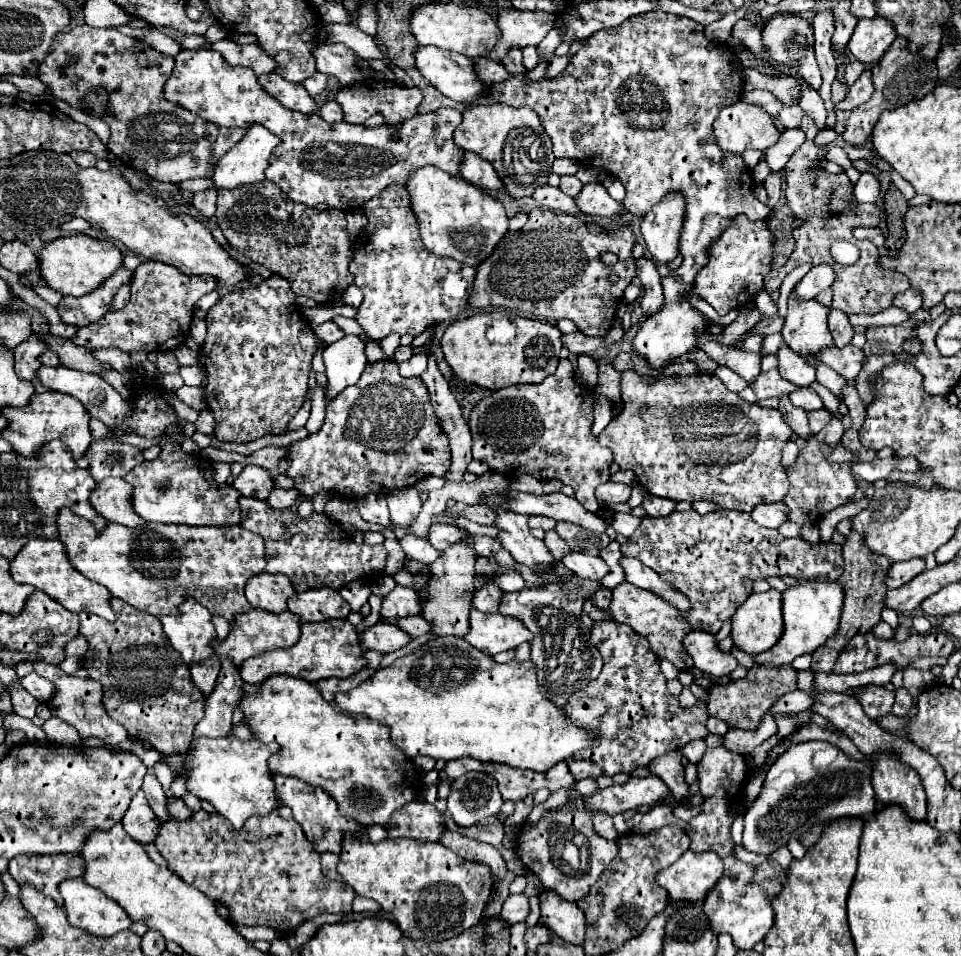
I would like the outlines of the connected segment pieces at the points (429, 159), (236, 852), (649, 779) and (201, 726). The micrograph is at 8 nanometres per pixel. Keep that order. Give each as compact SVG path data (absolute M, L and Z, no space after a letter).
M210 48L200 50L180 50L174 58L176 66L168 82L164 84L164 96L170 102L176 102L190 112L196 112L204 120L214 122L216 126L224 128L248 128L252 124L266 126L272 134L280 136L282 144L272 152L270 166L266 168L266 178L276 182L290 200L306 204L310 208L316 208L318 204L328 204L330 208L338 210L358 210L366 200L376 196L380 190L384 190L388 184L406 184L412 170L422 166L436 166L452 176L460 174L460 162L464 152L454 144L452 134L456 126L462 122L460 112L454 108L440 108L430 114L416 114L408 118L400 128L390 126L378 126L378 128L364 128L364 126L352 126L346 122L328 124L320 120L318 114L302 114L286 110L282 104L278 104L268 92L264 92L256 80L256 74L248 68L236 68L226 64L226 60L220 56L220 52Z
M280 806L270 816L252 816L242 832L248 840L238 844L238 832L234 832L228 820L220 814L208 816L200 810L188 822L170 820L162 824L154 844L168 860L172 872L204 892L210 900L224 904L230 910L232 922L238 926L268 926L288 936L304 920L322 912L352 912L354 890L322 874L320 854L294 822L290 808Z
M648 774L646 778L630 778L626 784L614 784L610 788L598 790L594 796L584 798L590 812L606 812L610 816L636 810L642 804L652 806L658 800L664 800L670 794L670 788L658 776Z
M216 686L206 698L206 714L198 722L198 726L194 730L194 738L228 736L232 730L232 708L236 706L236 700L240 700L240 698L234 692L228 692L220 686Z

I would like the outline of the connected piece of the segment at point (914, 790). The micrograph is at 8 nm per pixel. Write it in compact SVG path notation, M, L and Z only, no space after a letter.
M890 754L872 756L870 760L874 760L872 786L876 800L882 806L900 806L912 820L926 820L926 794L916 772Z

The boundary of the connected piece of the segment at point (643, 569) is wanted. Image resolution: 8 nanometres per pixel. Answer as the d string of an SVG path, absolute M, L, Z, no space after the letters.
M622 556L620 558L620 566L624 568L624 574L626 574L626 580L638 588L646 588L658 596L662 596L666 602L670 602L672 606L680 608L682 612L688 612L690 608L690 602L686 596L674 592L656 572L652 572L652 568L644 566L640 560L636 558L626 558Z

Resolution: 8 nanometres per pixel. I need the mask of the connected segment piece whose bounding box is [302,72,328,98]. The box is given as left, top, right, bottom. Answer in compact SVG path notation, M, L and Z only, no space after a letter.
M316 72L316 76L310 76L308 80L304 80L304 88L308 90L308 94L310 96L320 96L322 92L324 92L324 88L326 88L326 78L328 76L324 76L324 74L320 74L320 72Z

